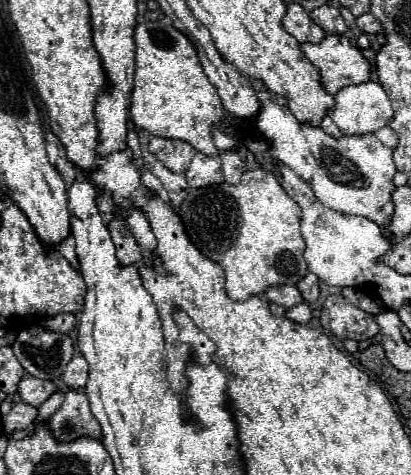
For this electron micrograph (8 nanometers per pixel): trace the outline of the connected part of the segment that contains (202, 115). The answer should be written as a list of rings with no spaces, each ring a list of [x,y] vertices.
[[[167,20],[145,22],[135,28],[137,68],[131,100],[131,120],[137,128],[143,128],[153,136],[185,140],[195,150],[207,156],[217,156],[219,150],[215,150],[211,140],[211,126],[223,120],[221,98],[215,86],[207,80],[191,40],[175,26],[165,22]]]

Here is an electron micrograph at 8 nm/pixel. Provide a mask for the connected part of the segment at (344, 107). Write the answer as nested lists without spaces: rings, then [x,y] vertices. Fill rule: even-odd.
[[[369,80],[341,88],[327,116],[343,134],[371,134],[391,122],[393,108],[381,84]]]

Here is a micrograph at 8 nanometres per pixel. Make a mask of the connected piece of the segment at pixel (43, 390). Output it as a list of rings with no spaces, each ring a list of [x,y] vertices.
[[[23,376],[19,382],[19,396],[23,402],[31,404],[31,406],[41,406],[53,392],[55,392],[55,384],[51,380],[41,380],[35,376]]]

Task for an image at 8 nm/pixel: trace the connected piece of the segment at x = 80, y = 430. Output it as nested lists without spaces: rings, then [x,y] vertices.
[[[69,390],[61,408],[47,422],[59,442],[71,442],[79,436],[101,438],[101,426],[89,410],[83,390]]]

